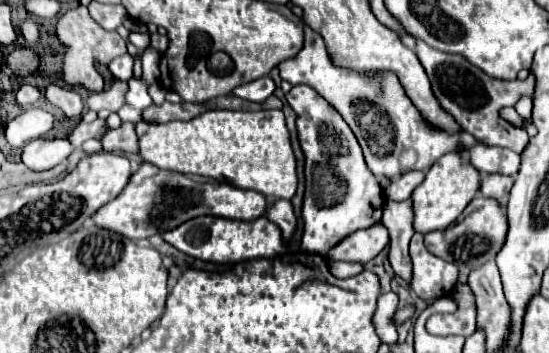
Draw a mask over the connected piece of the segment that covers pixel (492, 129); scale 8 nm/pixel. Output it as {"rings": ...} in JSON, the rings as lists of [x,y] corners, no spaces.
{"rings":[[[417,40],[415,54],[431,80],[431,86],[433,86],[433,92],[435,92],[439,104],[463,126],[464,131],[485,145],[508,147],[518,154],[523,152],[530,139],[527,132],[523,128],[515,128],[513,124],[503,120],[499,116],[499,110],[503,106],[513,106],[521,94],[531,96],[531,92],[533,92],[532,72],[527,80],[513,80],[513,82],[495,80],[495,78],[479,72],[479,68],[467,64],[461,56],[451,56],[451,54],[433,50],[427,44],[423,44],[423,40]]]}

